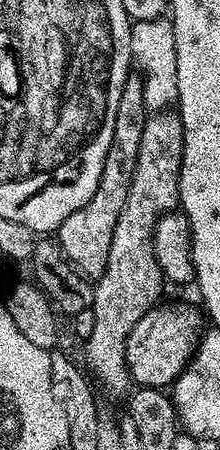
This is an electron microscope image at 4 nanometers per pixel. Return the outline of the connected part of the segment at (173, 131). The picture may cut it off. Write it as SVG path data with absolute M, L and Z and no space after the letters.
M174 110L155 111L146 119L146 125L142 127L142 137L140 138L140 154L136 160L136 170L132 174L132 182L128 190L128 198L124 202L124 210L120 210L120 218L116 222L116 230L112 230L112 246L108 246L108 266L104 270L102 276L97 277L94 284L94 310L96 314L96 322L93 326L93 333L90 338L84 341L86 348L86 360L90 363L90 368L94 371L93 379L103 384L108 391L114 396L125 397L131 391L132 381L130 379L130 371L128 370L128 362L126 361L126 343L128 342L128 334L132 334L132 326L136 326L136 322L140 322L140 318L144 318L144 314L148 314L148 310L155 307L163 299L162 284L164 285L164 277L160 266L154 257L154 247L152 246L152 238L154 237L154 227L156 222L164 214L175 211L179 207L178 203L178 179L180 178L180 166L182 165L182 155L184 154L184 134L182 133L182 117Z

